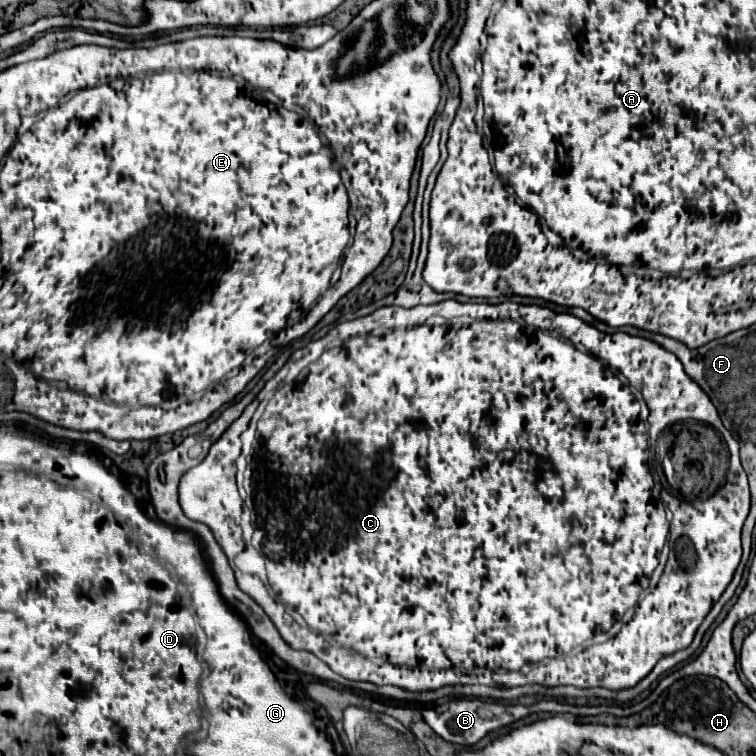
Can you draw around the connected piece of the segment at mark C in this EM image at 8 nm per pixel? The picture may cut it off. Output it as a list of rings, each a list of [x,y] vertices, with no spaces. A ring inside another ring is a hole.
[[[448,299],[448,301],[442,301],[442,303],[436,303],[436,304],[434,304],[434,305],[416,305],[416,307],[412,307],[412,308],[411,308],[411,309],[405,309],[405,308],[404,308],[404,307],[394,307],[394,305],[390,305],[390,307],[380,307],[380,309],[376,309],[376,311],[374,311],[374,313],[370,313],[370,315],[366,315],[366,317],[360,317],[360,319],[354,319],[354,321],[348,321],[348,323],[340,323],[340,325],[336,325],[336,327],[334,327],[334,329],[332,329],[332,331],[328,331],[328,335],[326,335],[326,337],[324,337],[324,339],[320,339],[320,344],[319,344],[319,340],[317,340],[317,341],[314,341],[314,342],[312,342],[312,343],[309,343],[309,344],[308,344],[308,345],[306,345],[306,346],[304,346],[304,347],[305,347],[305,350],[303,350],[303,347],[301,347],[301,348],[299,348],[299,349],[297,349],[297,350],[299,350],[299,351],[301,351],[301,352],[303,352],[303,353],[304,353],[304,354],[305,354],[305,355],[304,355],[304,356],[303,356],[303,357],[302,357],[302,358],[301,358],[301,359],[298,359],[298,360],[295,360],[295,359],[294,359],[294,358],[293,358],[293,356],[292,356],[292,355],[291,355],[291,357],[290,357],[290,358],[289,358],[289,360],[288,360],[288,361],[287,361],[287,362],[286,362],[286,364],[285,364],[285,365],[287,365],[287,366],[286,366],[286,368],[287,368],[287,367],[288,367],[288,370],[284,370],[284,369],[283,369],[283,368],[282,368],[282,369],[280,369],[280,371],[279,371],[279,372],[278,372],[278,373],[277,373],[277,374],[276,374],[276,375],[275,375],[275,376],[274,376],[274,377],[273,377],[273,378],[272,378],[272,379],[270,379],[270,380],[269,380],[269,381],[268,381],[268,382],[267,382],[267,383],[266,383],[266,384],[265,384],[265,386],[264,386],[264,388],[263,388],[263,389],[262,389],[262,390],[261,390],[261,391],[260,391],[260,392],[259,392],[259,394],[258,394],[258,395],[257,395],[257,396],[256,396],[256,397],[255,397],[255,399],[254,399],[254,401],[252,401],[252,403],[250,403],[250,405],[248,405],[248,407],[246,407],[246,411],[244,411],[244,413],[242,413],[242,415],[240,415],[240,417],[238,417],[238,419],[236,419],[236,421],[234,421],[234,423],[232,423],[232,425],[230,425],[230,427],[228,427],[228,429],[226,429],[226,431],[224,431],[224,433],[222,433],[222,435],[220,435],[220,437],[218,437],[218,439],[216,439],[216,441],[214,441],[214,443],[212,443],[212,447],[210,447],[210,451],[208,451],[208,455],[206,455],[206,459],[204,459],[204,461],[202,461],[202,463],[200,463],[200,465],[196,465],[196,467],[192,467],[192,469],[188,469],[188,471],[186,471],[186,473],[184,473],[184,477],[182,477],[182,479],[180,479],[180,489],[178,489],[178,491],[180,491],[180,505],[182,505],[182,509],[184,509],[184,513],[186,513],[186,515],[188,515],[188,517],[190,517],[190,519],[194,519],[194,521],[200,521],[200,523],[206,523],[206,525],[208,525],[208,527],[210,527],[210,529],[212,529],[212,533],[214,533],[214,537],[216,537],[216,541],[218,541],[218,543],[220,543],[220,545],[222,545],[222,549],[224,549],[224,553],[226,553],[226,557],[228,557],[228,561],[230,561],[230,563],[232,563],[232,559],[234,559],[234,557],[236,557],[236,555],[238,555],[238,553],[240,553],[240,551],[244,551],[244,541],[242,541],[242,529],[240,529],[240,513],[242,513],[242,509],[240,509],[240,495],[238,495],[238,489],[236,489],[236,465],[234,465],[234,461],[236,461],[236,457],[238,457],[238,455],[240,455],[240,435],[242,435],[242,433],[244,433],[244,431],[246,431],[246,427],[248,427],[248,421],[250,421],[250,417],[252,417],[252,413],[254,413],[254,409],[256,409],[256,407],[258,407],[258,406],[259,406],[259,405],[264,405],[264,404],[265,404],[265,405],[266,405],[266,406],[265,406],[265,408],[266,408],[266,409],[264,409],[264,413],[262,413],[262,414],[253,414],[253,416],[254,416],[254,415],[257,415],[257,416],[256,416],[256,417],[257,417],[257,423],[258,423],[258,427],[256,427],[256,437],[258,437],[258,439],[256,439],[256,441],[258,441],[258,445],[256,445],[256,449],[254,449],[254,457],[252,457],[252,463],[250,463],[250,465],[252,465],[252,509],[254,509],[254,511],[252,511],[252,513],[254,513],[254,521],[252,521],[252,525],[254,525],[254,531],[256,531],[256,533],[254,533],[254,539],[252,539],[252,545],[254,545],[254,547],[256,547],[256,549],[258,549],[258,551],[260,551],[260,553],[262,553],[262,555],[264,555],[264,559],[266,559],[266,571],[268,571],[268,583],[270,583],[270,587],[272,587],[272,591],[274,591],[274,595],[276,595],[276,601],[280,601],[280,603],[282,603],[282,605],[280,605],[280,603],[276,603],[276,601],[274,601],[274,599],[272,599],[272,597],[270,597],[270,596],[268,596],[268,595],[266,595],[266,589],[265,589],[265,588],[263,588],[263,587],[262,587],[262,586],[261,586],[261,585],[262,585],[262,581],[261,581],[261,580],[260,580],[260,579],[259,579],[259,577],[258,577],[258,576],[255,576],[255,575],[248,575],[248,574],[245,574],[245,573],[242,573],[242,572],[240,572],[240,570],[238,570],[238,569],[235,569],[235,570],[234,570],[234,573],[235,573],[235,578],[236,578],[236,582],[237,582],[237,584],[238,584],[238,587],[239,587],[239,588],[240,588],[240,589],[241,589],[241,590],[242,590],[242,591],[243,591],[243,592],[244,592],[244,593],[246,593],[246,594],[248,594],[248,595],[249,595],[249,596],[250,596],[250,597],[251,597],[251,598],[252,598],[252,599],[254,599],[254,601],[256,601],[256,603],[258,603],[258,605],[260,605],[260,606],[261,606],[261,607],[262,607],[262,609],[263,609],[263,610],[264,610],[264,612],[265,612],[265,613],[266,613],[266,615],[268,615],[268,617],[269,617],[269,618],[270,618],[270,619],[272,619],[272,623],[274,623],[274,625],[276,625],[276,629],[278,629],[278,631],[280,631],[280,635],[282,635],[282,639],[284,639],[284,641],[286,641],[286,643],[288,643],[288,645],[290,645],[290,647],[294,647],[294,649],[302,649],[302,651],[310,651],[310,653],[314,653],[314,655],[316,655],[316,657],[318,657],[318,659],[322,659],[322,661],[324,661],[324,663],[328,663],[328,665],[330,665],[330,667],[332,667],[332,669],[334,669],[334,671],[336,671],[336,673],[338,673],[338,675],[342,675],[342,677],[344,677],[344,679],[352,679],[352,681],[366,681],[366,683],[374,683],[374,685],[394,685],[394,687],[400,687],[400,689],[406,689],[406,691],[432,691],[432,689],[440,689],[440,687],[444,687],[444,685],[490,685],[490,687],[506,687],[506,689],[510,689],[510,687],[520,687],[520,685],[530,685],[530,683],[538,683],[538,685],[544,685],[544,687],[556,687],[556,685],[574,685],[574,687],[580,687],[580,689],[590,689],[590,687],[604,687],[604,689],[610,689],[610,691],[622,691],[622,689],[630,689],[630,687],[634,687],[634,685],[636,685],[636,683],[640,683],[640,681],[642,681],[642,679],[644,679],[644,677],[646,677],[646,675],[648,675],[648,673],[650,673],[650,671],[652,671],[652,669],[654,669],[654,665],[656,665],[656,663],[658,663],[658,661],[660,661],[660,657],[664,657],[664,655],[670,655],[670,653],[674,653],[674,651],[680,651],[680,649],[686,649],[686,647],[688,647],[688,645],[690,645],[690,643],[692,643],[692,639],[694,639],[694,633],[696,633],[696,629],[698,629],[698,627],[700,627],[700,623],[702,623],[702,621],[704,621],[704,617],[706,617],[706,615],[708,615],[708,611],[710,611],[710,609],[712,609],[712,605],[714,605],[714,601],[718,601],[718,599],[720,599],[720,595],[722,595],[722,593],[724,593],[724,589],[726,589],[726,587],[728,587],[728,583],[730,583],[730,581],[732,581],[732,575],[734,575],[734,571],[736,571],[736,567],[738,567],[738,563],[740,563],[740,557],[742,557],[742,547],[740,547],[740,529],[742,529],[742,525],[744,525],[744,519],[746,519],[746,515],[748,515],[748,509],[750,509],[750,493],[748,493],[748,481],[746,481],[746,473],[744,473],[744,469],[742,469],[742,465],[740,465],[740,457],[738,457],[738,441],[736,441],[736,439],[734,439],[734,437],[732,437],[732,435],[730,435],[730,431],[728,431],[728,429],[724,429],[724,425],[722,425],[722,421],[720,421],[720,417],[718,417],[718,411],[716,411],[716,407],[714,407],[714,405],[712,405],[712,403],[710,403],[710,397],[708,397],[708,395],[706,395],[706,393],[704,393],[704,391],[702,391],[702,389],[700,389],[700,385],[696,385],[696,381],[692,381],[692,379],[690,379],[690,377],[688,377],[688,375],[686,375],[686,373],[684,373],[684,369],[682,369],[682,365],[680,365],[680,361],[678,361],[678,359],[676,359],[676,357],[674,357],[674,353],[668,353],[668,351],[666,351],[666,349],[662,349],[662,347],[660,347],[660,345],[658,345],[658,343],[654,343],[654,341],[650,341],[650,339],[644,339],[644,337],[634,337],[634,335],[628,335],[628,333],[622,333],[622,331],[618,331],[618,333],[612,333],[612,335],[608,335],[608,333],[602,333],[602,331],[598,331],[598,329],[596,329],[596,327],[592,327],[592,325],[591,325],[591,324],[589,324],[589,323],[586,323],[586,322],[584,322],[584,321],[580,321],[580,319],[578,319],[578,317],[574,317],[574,315],[570,315],[570,313],[556,313],[556,312],[554,312],[554,311],[550,311],[550,309],[546,309],[546,307],[542,307],[542,306],[538,306],[538,305],[520,305],[520,303],[515,303],[515,302],[511,302],[511,301],[506,301],[506,302],[503,302],[503,303],[498,303],[498,305],[488,305],[488,303],[470,303],[470,302],[467,302],[467,303],[461,303],[461,302],[458,302],[458,301],[454,301],[454,299]],[[448,311],[450,311],[450,319],[446,319],[446,317],[444,317],[444,313],[448,313]],[[576,343],[582,343],[582,345],[584,345],[584,347],[586,347],[586,349],[588,349],[588,351],[592,351],[592,353],[588,353],[588,351],[586,351],[586,353],[584,353],[584,351],[578,351],[578,349],[576,349]],[[592,355],[594,355],[594,357],[600,357],[600,361],[608,361],[608,367],[610,367],[610,369],[608,369],[608,373],[606,373],[606,367],[600,367],[600,365],[596,365],[596,359],[594,359],[594,357],[592,357]],[[620,373],[622,373],[622,375],[624,375],[624,377],[626,377],[626,379],[628,379],[628,381],[630,381],[630,385],[632,385],[632,387],[636,387],[636,389],[638,389],[638,391],[640,391],[640,393],[642,393],[642,397],[644,397],[644,401],[646,401],[646,404],[645,404],[645,403],[644,403],[644,401],[643,401],[643,399],[639,399],[639,401],[640,401],[640,403],[641,403],[641,411],[640,411],[640,403],[638,403],[638,399],[636,399],[636,395],[634,395],[634,391],[632,391],[632,387],[630,387],[630,385],[628,385],[628,383],[624,383],[624,377],[622,377],[622,375],[620,375]],[[266,393],[272,393],[272,394],[271,394],[271,396],[270,396],[270,397],[269,397],[269,398],[266,398]],[[674,437],[676,437],[676,439],[682,439],[682,447],[670,447],[670,445],[672,445],[672,443],[670,443],[670,441],[674,441]],[[668,447],[670,447],[670,449],[674,449],[674,457],[686,457],[686,461],[688,461],[688,463],[690,463],[690,465],[674,465],[674,485],[662,485],[662,483],[660,483],[660,475],[662,475],[662,473],[664,473],[664,471],[668,471],[668,467],[666,467],[666,463],[668,463],[668,461],[666,461],[666,459],[664,459],[664,453],[666,453],[666,449],[668,449]],[[664,505],[670,505],[670,511],[672,511],[672,513],[674,513],[674,517],[672,517],[672,523],[668,523],[668,519],[666,519],[666,513],[664,513]],[[668,525],[670,525],[670,557],[668,557],[668,563],[666,563],[666,569],[664,569],[664,575],[662,575],[662,577],[660,577],[660,581],[658,581],[658,583],[656,583],[656,585],[654,585],[654,587],[652,587],[652,589],[646,589],[646,591],[644,591],[644,593],[640,593],[640,589],[644,589],[644,587],[640,587],[640,585],[650,585],[650,577],[652,577],[652,573],[654,573],[654,569],[656,569],[656,565],[658,565],[658,561],[660,561],[660,553],[662,553],[662,549],[664,549],[664,543],[666,543],[666,535],[668,535]],[[298,541],[302,541],[302,543],[304,543],[304,545],[306,545],[306,561],[304,561],[304,557],[302,557],[302,555],[300,555],[300,545],[298,545]]]

